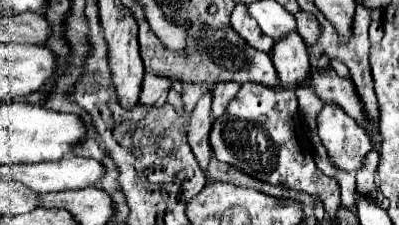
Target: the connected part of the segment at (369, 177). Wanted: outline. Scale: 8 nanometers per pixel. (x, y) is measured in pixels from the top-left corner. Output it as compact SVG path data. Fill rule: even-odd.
M371 143L371 151L367 153L367 159L363 161L363 167L357 171L357 191L361 195L371 195L371 199L377 197L377 188L375 183L377 172L377 161L379 153L375 151L375 143Z

